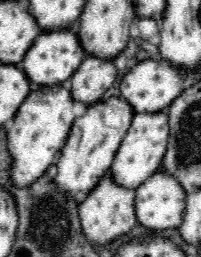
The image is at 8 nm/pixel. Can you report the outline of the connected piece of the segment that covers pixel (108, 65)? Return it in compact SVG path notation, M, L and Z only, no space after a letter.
M86 56L66 84L72 103L92 108L105 100L108 88L114 86L116 67L110 61L92 60Z

